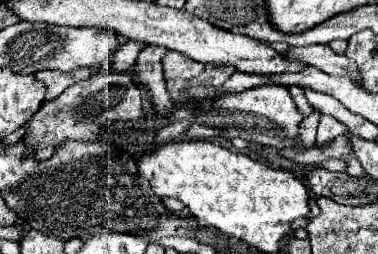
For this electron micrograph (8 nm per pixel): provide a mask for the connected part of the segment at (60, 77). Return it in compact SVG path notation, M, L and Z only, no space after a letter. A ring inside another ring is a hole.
M81 67L81 69L69 71L69 73L63 73L63 71L37 71L35 73L35 77L47 85L45 101L57 99L71 83L89 79L89 75L91 75L91 69L89 67Z

